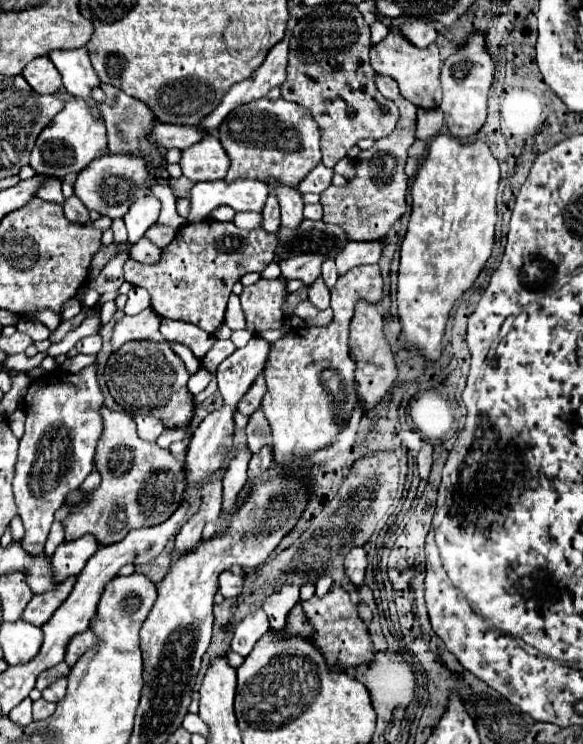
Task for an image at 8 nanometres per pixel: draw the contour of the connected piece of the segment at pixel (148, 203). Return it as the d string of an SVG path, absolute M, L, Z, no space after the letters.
M147 195L147 197L135 201L135 205L131 205L127 215L123 217L123 221L127 225L129 241L139 241L139 237L145 235L145 231L157 221L159 209L161 209L161 203L153 195Z

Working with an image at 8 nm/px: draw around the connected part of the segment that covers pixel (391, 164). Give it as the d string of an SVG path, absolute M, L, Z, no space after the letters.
M377 75L375 77L377 89L383 97L391 99L399 111L401 119L395 127L395 131L379 141L367 151L361 151L355 159L355 179L349 181L347 187L335 187L331 185L327 191L321 193L321 205L325 209L323 221L337 223L347 231L347 239L351 241L373 241L383 239L391 225L405 213L407 209L407 175L405 175L405 161L407 161L407 149L415 141L415 117L417 107L411 105L401 93L395 81L391 77Z

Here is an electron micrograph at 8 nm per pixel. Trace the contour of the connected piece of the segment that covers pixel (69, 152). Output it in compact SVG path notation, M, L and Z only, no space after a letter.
M71 97L69 101L65 101L65 107L53 117L51 125L47 125L47 129L43 129L43 133L37 137L29 165L37 173L63 179L85 169L105 147L107 135L103 119L93 115L93 109L87 105L87 101L81 101L81 97Z

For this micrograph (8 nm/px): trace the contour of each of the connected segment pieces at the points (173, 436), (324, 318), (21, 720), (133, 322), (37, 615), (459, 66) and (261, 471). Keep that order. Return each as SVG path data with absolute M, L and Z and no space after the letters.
M181 427L173 430L163 431L163 433L158 437L156 443L163 449L168 449L171 443L175 441L183 440L186 436L188 427Z
M309 301L301 303L301 305L295 309L295 315L305 321L305 327L323 327L323 325L329 325L331 319L333 319L333 311L331 311L331 309L319 311L319 309L315 309L313 305L309 305Z
M27 697L27 699L23 699L15 709L11 709L11 713L9 713L9 719L13 721L13 723L17 723L17 725L21 725L21 727L25 727L25 725L29 725L33 719L31 719L31 699Z
M145 309L137 317L121 317L115 323L111 337L113 351L133 339L153 339L159 333L159 321L161 317L157 317L157 313L151 309Z
M67 577L57 589L49 591L49 593L43 593L43 595L35 595L29 603L27 603L27 609L23 611L21 619L33 623L33 625L43 625L49 621L49 617L55 613L55 609L67 599L67 595L71 593L73 589L73 583L75 583L75 577Z
M475 33L471 39L451 55L441 71L441 89L443 89L443 103L439 109L445 113L447 129L453 137L471 137L475 135L487 117L487 95L493 83L493 61L483 47L483 35Z
M263 447L257 455L251 457L251 463L249 463L249 479L263 477L265 473L269 473L271 465L273 465L273 453L271 453L271 447Z

